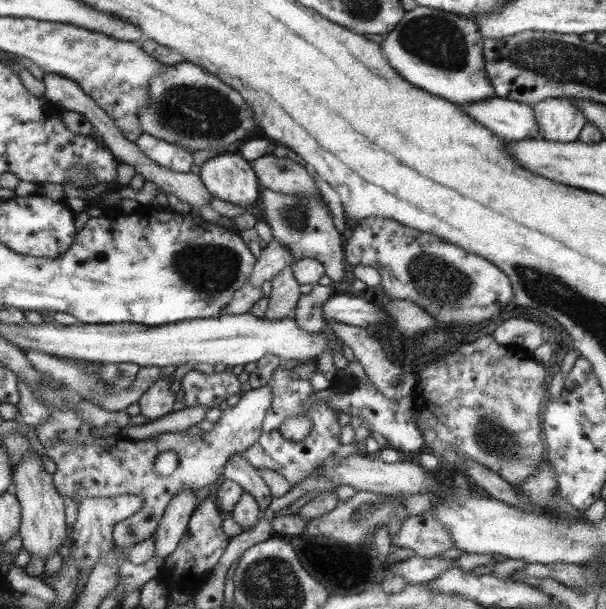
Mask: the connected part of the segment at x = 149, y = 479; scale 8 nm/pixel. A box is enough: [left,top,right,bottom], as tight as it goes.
[31,372,273,550]

